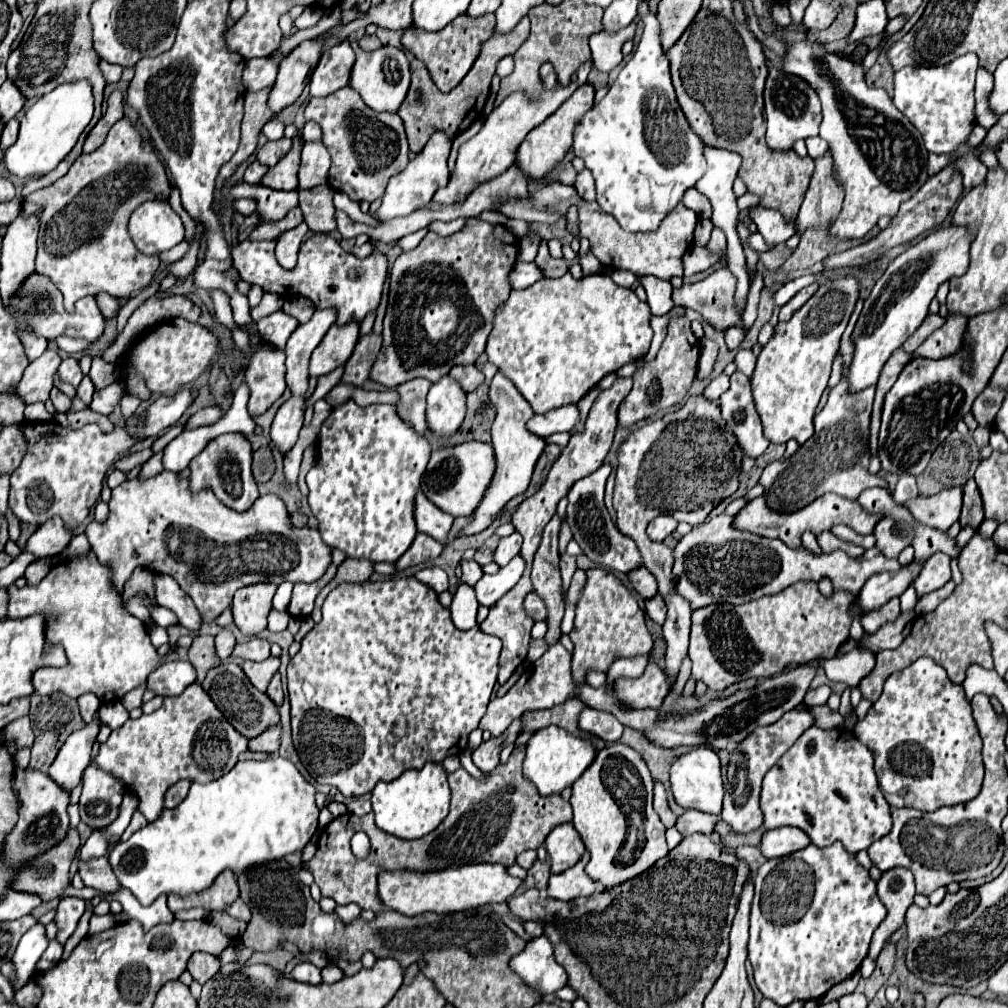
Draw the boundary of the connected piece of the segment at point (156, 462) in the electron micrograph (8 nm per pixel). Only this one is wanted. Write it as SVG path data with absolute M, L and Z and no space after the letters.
M156 453L156 455L152 455L150 459L148 459L148 463L142 467L142 471L140 471L140 477L154 477L154 475L158 475L158 473L162 473L164 471L164 467L162 467L162 453Z

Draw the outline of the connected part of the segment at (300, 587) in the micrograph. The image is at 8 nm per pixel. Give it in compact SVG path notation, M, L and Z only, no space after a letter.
M330 565L322 579L314 581L314 583L296 583L294 589L292 589L292 599L290 599L290 605L288 605L288 613L296 619L310 617L316 595L320 593L320 589L326 583L330 583L334 579L334 575L336 575L336 565Z

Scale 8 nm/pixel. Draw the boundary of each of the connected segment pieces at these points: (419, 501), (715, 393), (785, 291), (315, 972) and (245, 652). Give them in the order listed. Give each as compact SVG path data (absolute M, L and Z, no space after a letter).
M418 491L418 497L414 497L414 521L418 525L418 533L430 535L442 545L448 543L448 531L454 523L454 517L440 511L434 503L426 501L422 491Z
M720 375L720 377L716 377L716 379L704 389L704 397L712 399L712 401L718 401L720 395L728 389L728 385L730 385L730 377L728 377L728 375Z
M824 271L816 274L816 275L804 275L804 277L798 277L798 279L792 279L792 281L788 281L784 287L780 287L778 291L776 291L776 295L774 295L774 301L776 301L776 305L778 307L782 307L782 305L786 305L794 295L802 288L806 287L806 285L810 285L810 283L814 283L817 279L824 273Z
M304 961L304 963L296 965L294 971L292 971L292 979L302 981L302 983L308 983L308 985L320 985L322 983L320 969L316 965L312 965L310 961Z
M252 639L246 645L236 645L232 655L252 659L252 661L262 661L270 657L270 643L266 639Z

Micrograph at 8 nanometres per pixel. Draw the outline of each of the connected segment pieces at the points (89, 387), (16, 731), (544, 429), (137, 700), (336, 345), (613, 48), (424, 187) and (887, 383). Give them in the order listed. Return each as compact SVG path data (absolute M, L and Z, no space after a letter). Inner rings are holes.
M88 375L84 376L80 385L76 390L76 395L86 404L89 405L92 401L95 387Z
M22 717L12 721L6 729L4 729L4 741L6 743L14 743L16 749L24 749L24 747L32 747L34 743L34 733L30 729L30 719Z
M564 405L564 407L552 409L544 415L534 415L526 423L526 429L530 429L530 433L534 433L536 437L546 439L558 431L570 431L576 425L576 421L578 421L576 405Z
M140 685L138 689L130 691L126 697L122 697L122 699L120 699L120 703L126 707L126 711L132 711L132 709L136 709L136 707L140 707L140 705L142 705L144 689L146 689L146 685Z
M332 325L310 359L310 377L320 377L344 365L358 343L360 325Z
M636 22L630 23L618 33L598 33L590 37L590 49L592 49L592 61L598 71L612 71L623 60L622 43L626 39L633 39L636 31Z
M436 131L430 137L430 141L426 143L426 147L408 163L408 167L388 181L386 191L392 191L392 193L384 193L384 197L382 197L382 205L378 209L380 221L388 221L388 219L394 219L400 215L410 215L414 209L426 205L432 199L432 195L436 193L436 189L440 189L448 183L448 179L450 179L450 171L448 171L450 147L452 147L452 139L446 133Z
M896 349L890 359L886 361L886 365L882 367L878 385L876 385L876 397L874 397L874 409L872 409L872 423L870 423L870 451L872 455L876 455L876 445L878 445L878 431L880 431L880 413L882 413L882 403L886 393L890 391L890 387L896 383L900 371L906 367L906 363L912 359L912 355L908 355L904 349Z

